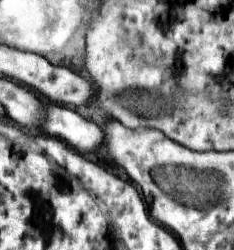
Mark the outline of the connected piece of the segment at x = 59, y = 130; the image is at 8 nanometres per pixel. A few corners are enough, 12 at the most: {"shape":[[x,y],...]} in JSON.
{"shape":[[48,105],[42,131],[92,153],[104,141],[96,123]]}

